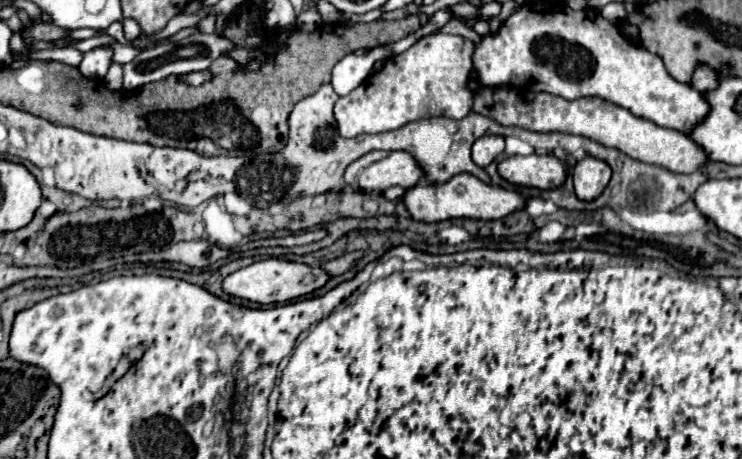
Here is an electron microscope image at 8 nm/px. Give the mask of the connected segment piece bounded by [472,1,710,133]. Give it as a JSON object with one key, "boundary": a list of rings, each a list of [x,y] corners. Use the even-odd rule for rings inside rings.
{"boundary":[[[530,1],[520,5],[520,9],[512,13],[496,33],[486,33],[480,37],[472,53],[472,71],[476,81],[488,87],[508,85],[526,91],[546,91],[564,99],[600,97],[608,103],[630,109],[640,119],[648,119],[660,127],[676,129],[682,133],[692,131],[692,127],[700,123],[700,119],[704,119],[710,111],[702,93],[672,79],[658,55],[644,51],[644,47],[636,43],[628,43],[620,29],[614,23],[606,21],[600,11],[590,7],[574,11],[562,1]]]}

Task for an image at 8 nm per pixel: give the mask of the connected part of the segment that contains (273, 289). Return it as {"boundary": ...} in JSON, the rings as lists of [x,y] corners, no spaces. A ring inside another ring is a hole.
{"boundary":[[[276,257],[252,263],[248,267],[242,267],[222,281],[222,289],[226,295],[248,299],[254,303],[270,305],[270,303],[284,303],[284,301],[294,301],[298,297],[304,297],[308,293],[318,291],[324,283],[328,281],[328,275],[322,271],[322,267],[310,267],[294,261],[282,261]]]}

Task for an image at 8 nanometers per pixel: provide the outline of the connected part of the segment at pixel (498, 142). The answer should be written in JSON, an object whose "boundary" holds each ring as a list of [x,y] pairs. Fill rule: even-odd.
{"boundary":[[[486,135],[480,137],[474,145],[472,145],[472,161],[478,167],[486,167],[488,163],[492,163],[496,157],[500,157],[504,153],[504,137],[498,135]]]}

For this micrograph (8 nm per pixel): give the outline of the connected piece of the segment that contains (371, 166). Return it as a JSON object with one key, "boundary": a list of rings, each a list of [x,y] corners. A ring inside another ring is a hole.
{"boundary":[[[372,151],[346,167],[344,181],[362,193],[386,191],[392,185],[412,189],[422,181],[420,165],[406,151]]]}

